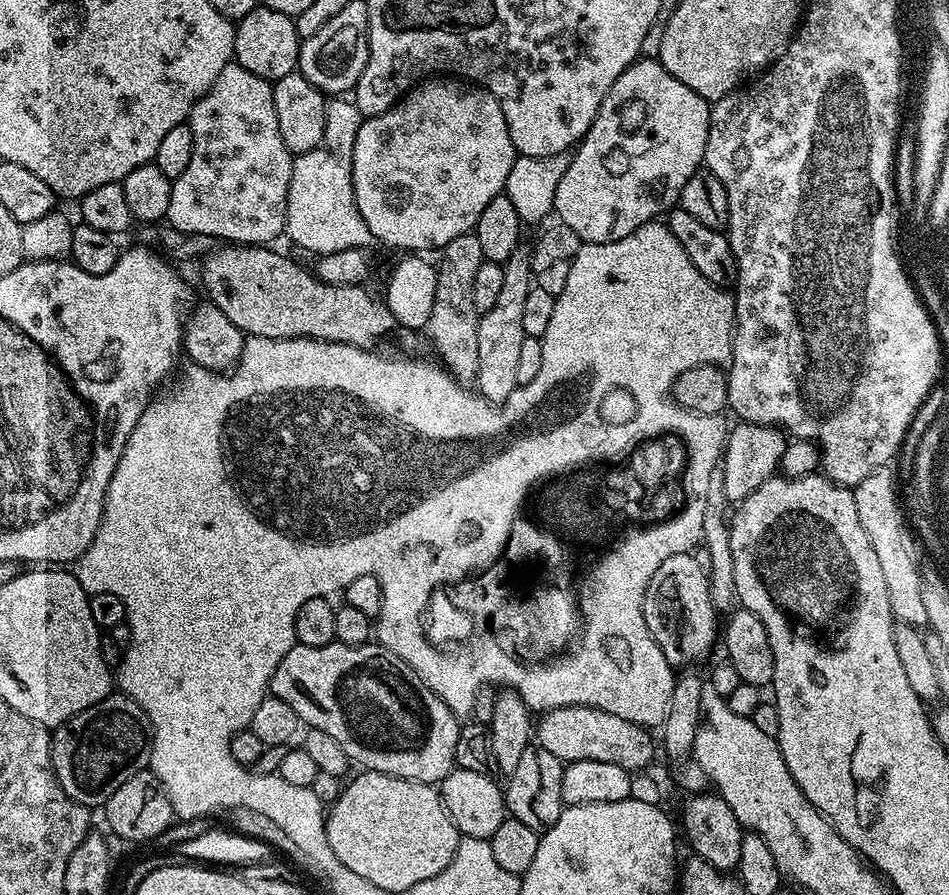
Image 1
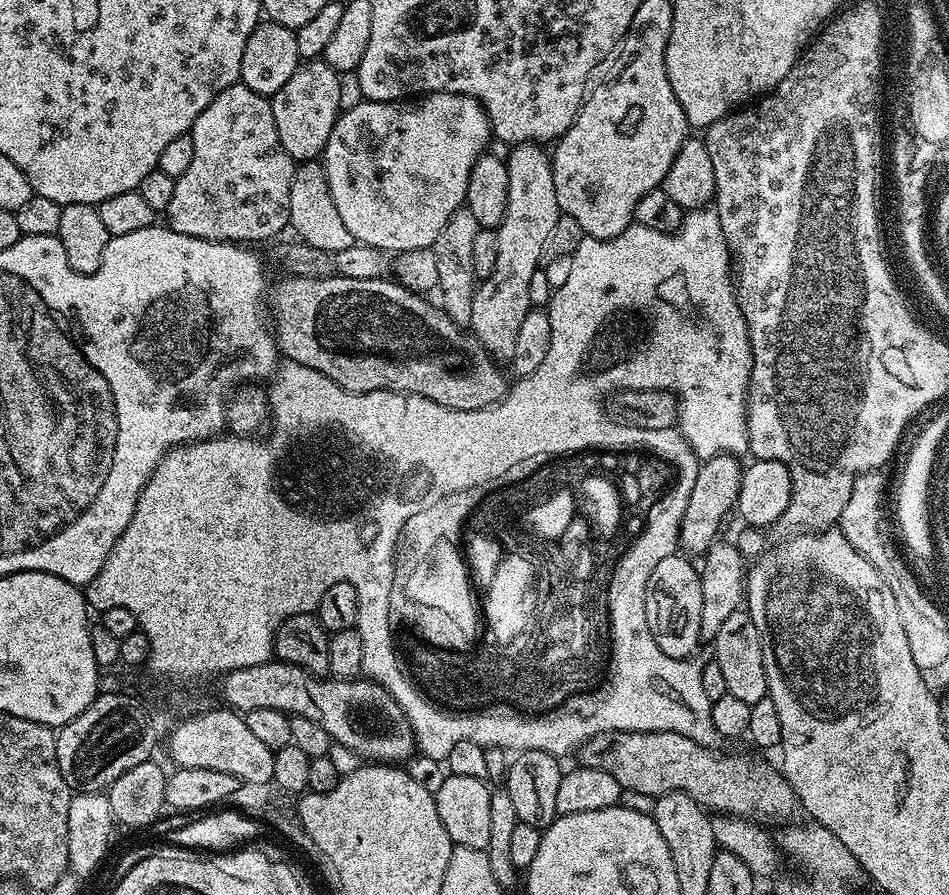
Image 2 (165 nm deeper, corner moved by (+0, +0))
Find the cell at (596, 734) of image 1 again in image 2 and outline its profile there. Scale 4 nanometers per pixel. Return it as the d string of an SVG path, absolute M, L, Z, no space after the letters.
M603 732L592 736L578 749L579 763L585 768L606 770L614 777L623 791L638 790L638 794L664 796L667 792L685 792L706 810L716 814L741 816L743 820L754 820L758 824L772 826L775 820L792 816L798 812L798 801L790 782L779 767L771 768L764 760L752 756L731 756L728 752L715 752L703 748L699 739L673 732Z

